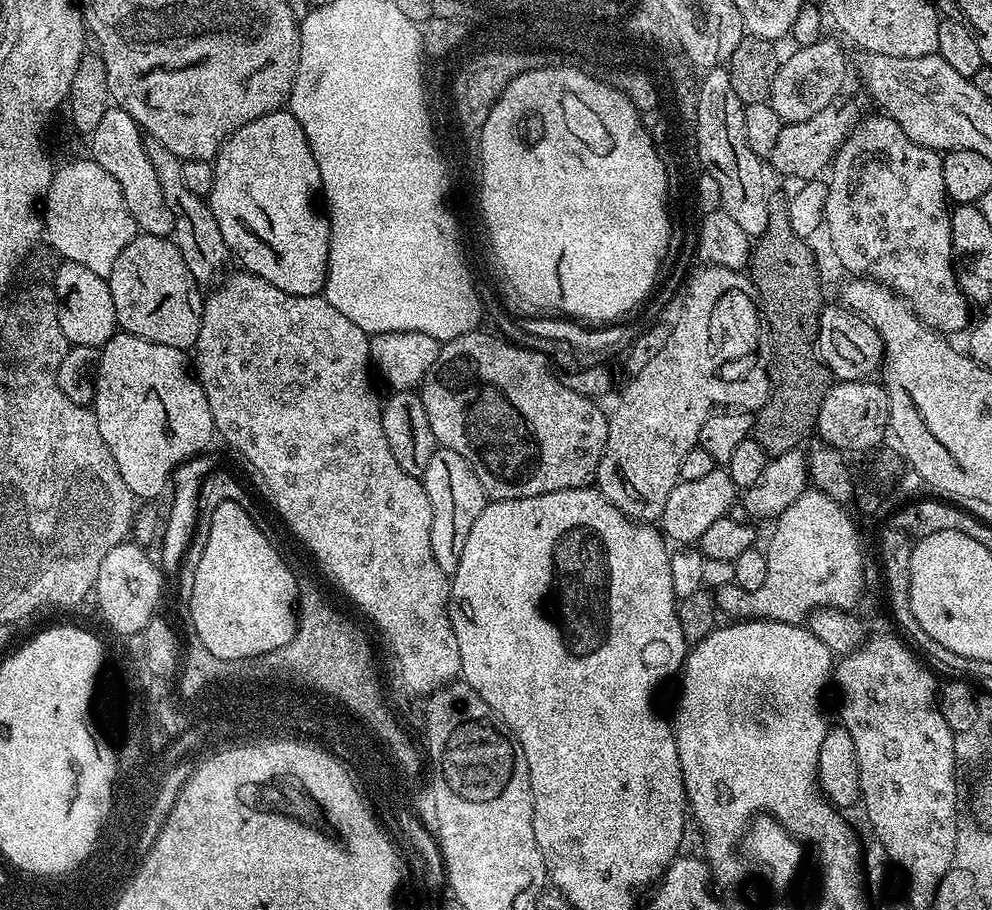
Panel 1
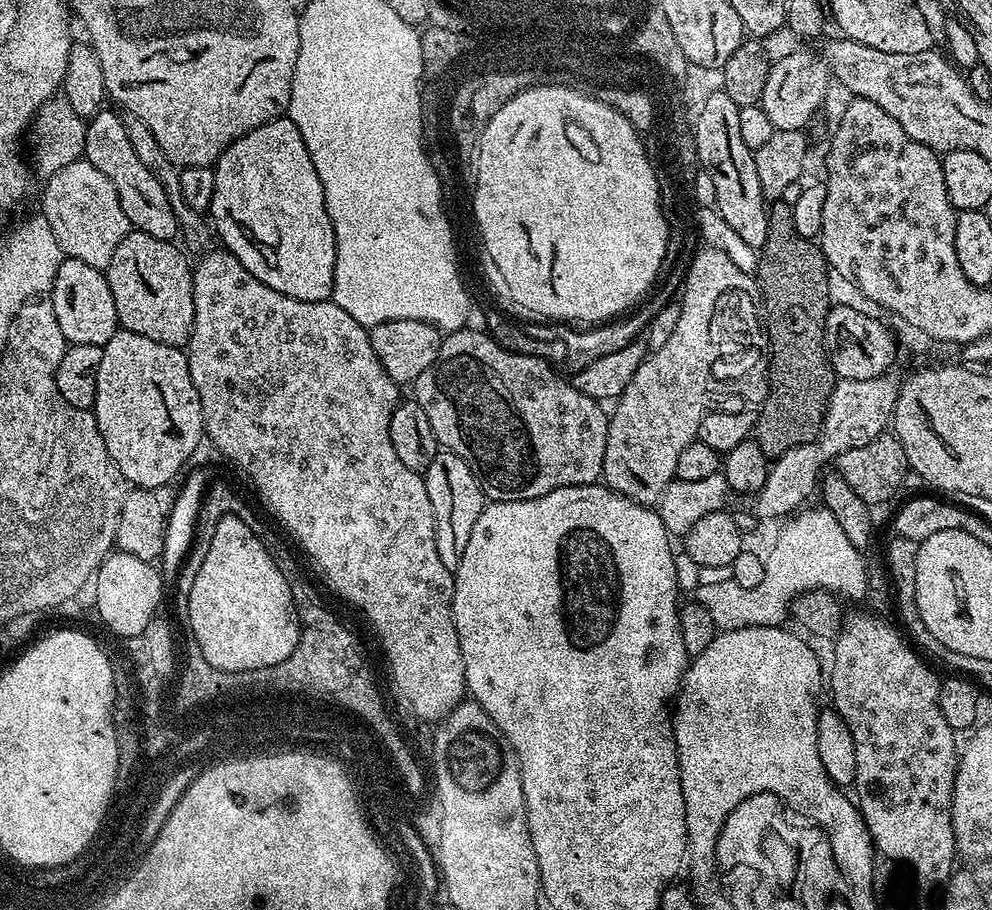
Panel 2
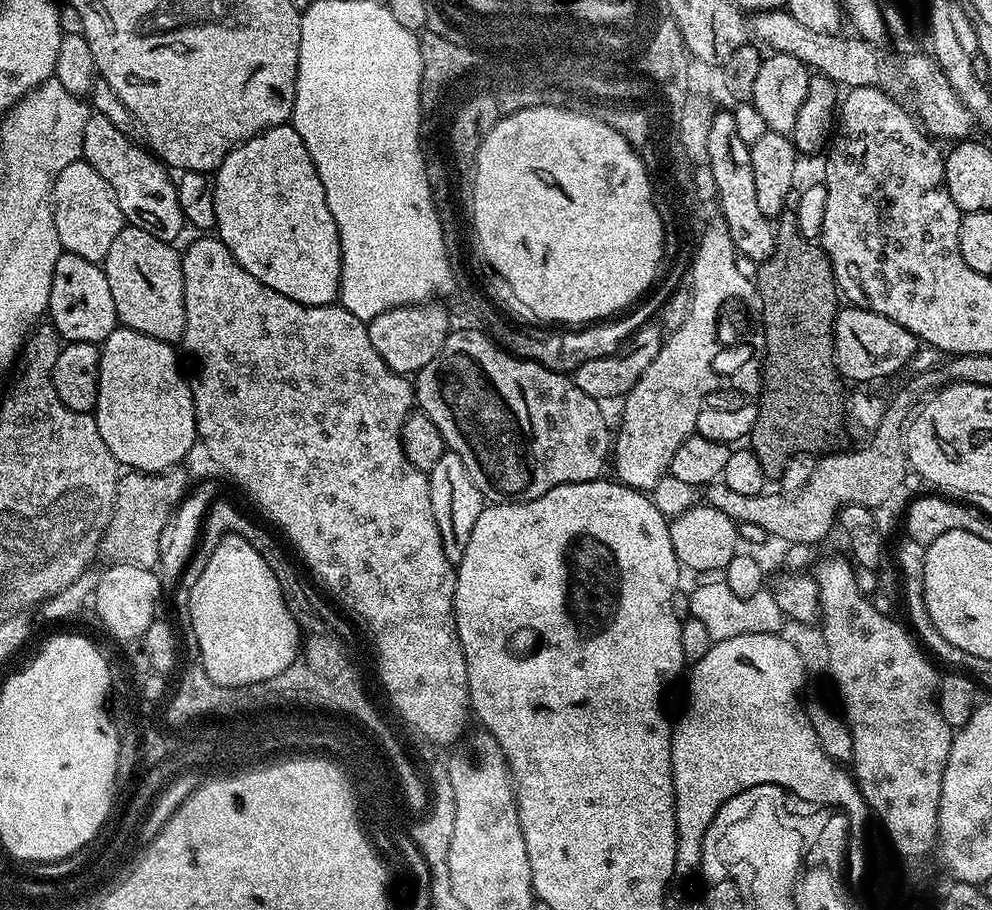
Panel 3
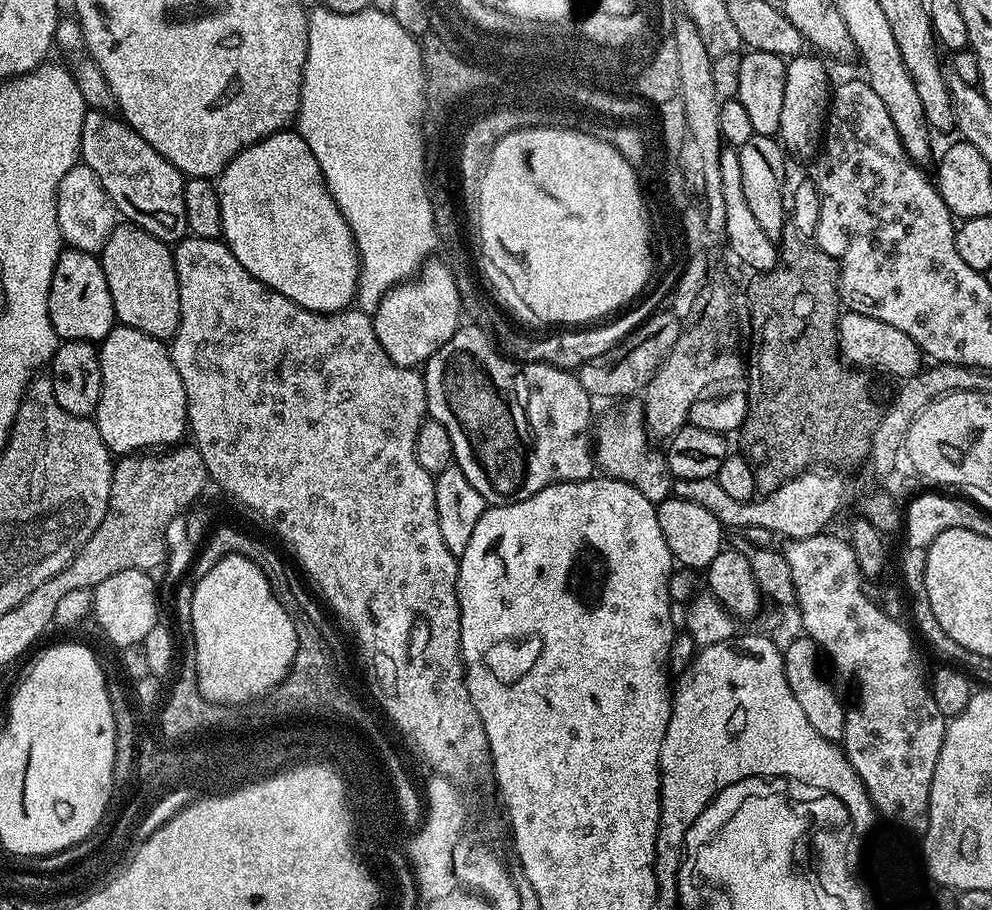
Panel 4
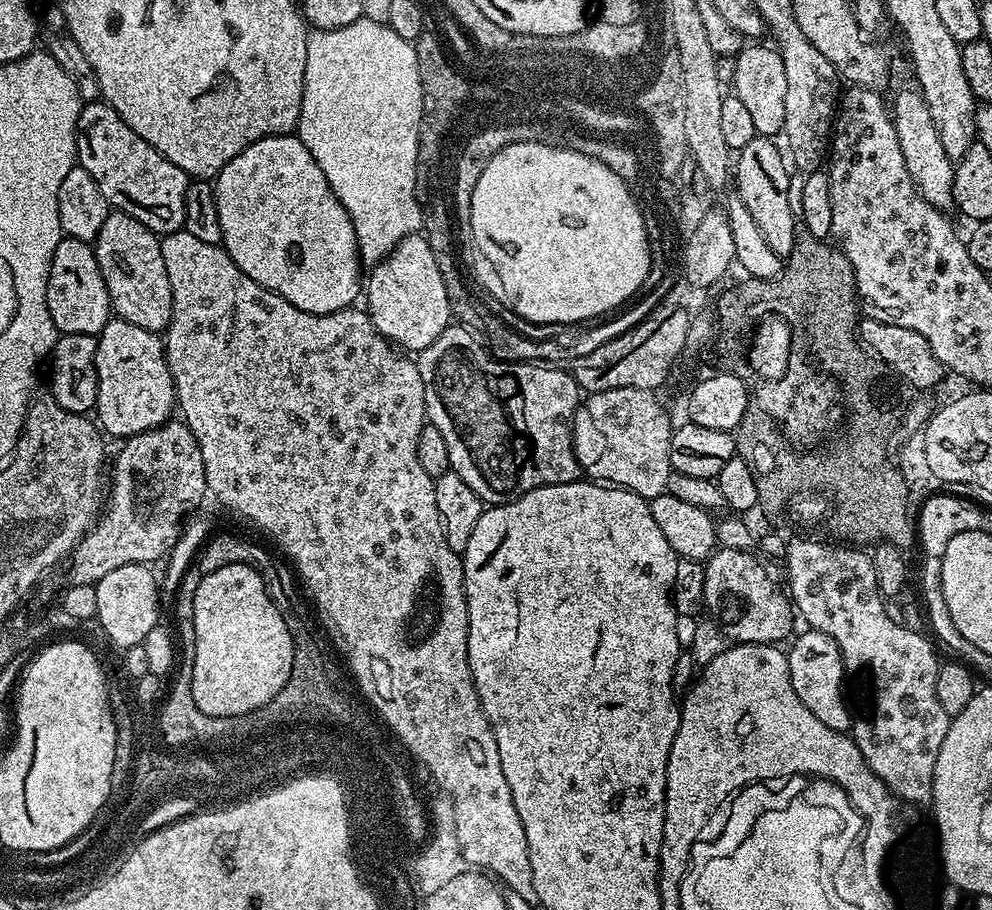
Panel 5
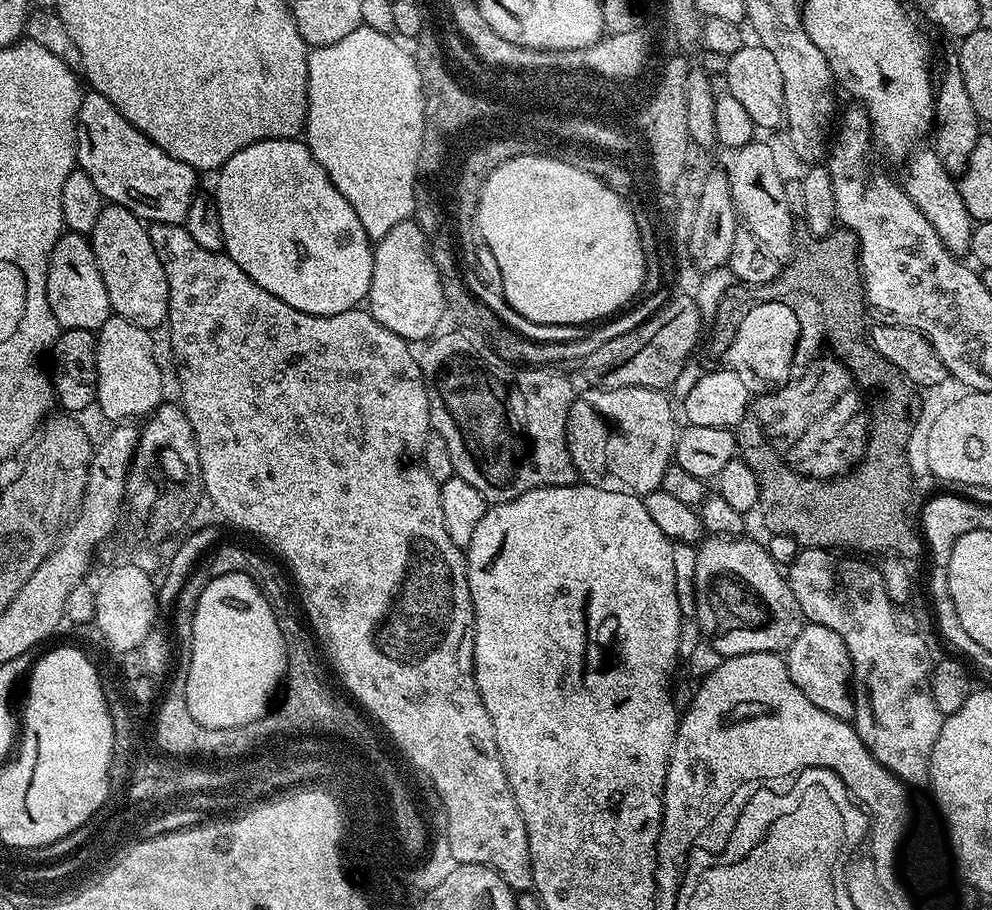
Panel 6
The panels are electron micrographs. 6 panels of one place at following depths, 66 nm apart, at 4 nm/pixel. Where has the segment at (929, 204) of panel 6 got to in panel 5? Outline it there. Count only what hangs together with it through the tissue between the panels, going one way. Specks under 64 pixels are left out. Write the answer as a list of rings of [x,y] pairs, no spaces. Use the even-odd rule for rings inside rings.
[[[919,87],[904,88],[893,100],[890,100],[892,125],[898,134],[898,146],[902,146],[902,158],[906,158],[906,170],[914,186],[930,202],[930,206],[941,210],[953,207],[952,191],[954,190],[954,162],[942,150],[942,141],[938,139],[938,130],[934,118],[930,118],[930,106],[926,106],[924,95]]]

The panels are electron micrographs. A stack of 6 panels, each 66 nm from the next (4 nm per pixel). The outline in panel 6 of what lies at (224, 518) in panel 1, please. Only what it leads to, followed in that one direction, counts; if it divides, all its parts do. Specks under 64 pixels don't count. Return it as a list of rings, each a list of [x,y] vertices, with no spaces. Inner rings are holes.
[[[222,574],[222,578],[214,578],[214,582],[210,582],[210,586],[206,586],[206,590],[202,590],[202,598],[198,598],[198,606],[194,610],[193,628],[192,680],[189,692],[184,695],[190,716],[204,728],[213,728],[214,730],[230,730],[232,727],[246,726],[246,722],[254,722],[265,716],[273,703],[272,695],[275,694],[276,687],[278,687],[278,692],[288,671],[288,645],[284,642],[283,628],[278,626],[278,622],[274,618],[274,610],[268,599],[264,597],[263,587],[246,574]]]

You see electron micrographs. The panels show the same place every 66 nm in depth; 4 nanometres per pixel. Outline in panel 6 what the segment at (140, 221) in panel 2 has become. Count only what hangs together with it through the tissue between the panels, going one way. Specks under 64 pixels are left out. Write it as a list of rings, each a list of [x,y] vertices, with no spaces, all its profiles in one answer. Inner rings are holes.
[[[88,90],[80,97],[78,114],[76,115],[76,162],[79,171],[85,172],[98,186],[101,197],[109,204],[117,204],[134,213],[139,220],[153,224],[183,225],[186,210],[190,210],[192,197],[197,195],[196,169],[186,166],[186,162],[178,162],[178,158],[170,158],[166,150],[162,150],[146,134],[139,132],[133,124],[126,122],[116,107],[102,94]]]

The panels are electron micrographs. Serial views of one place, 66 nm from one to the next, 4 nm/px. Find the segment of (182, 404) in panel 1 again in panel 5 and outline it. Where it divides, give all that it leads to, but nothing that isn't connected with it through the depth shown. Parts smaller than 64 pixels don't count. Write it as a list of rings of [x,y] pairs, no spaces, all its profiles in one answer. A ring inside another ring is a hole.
[[[119,318],[109,319],[96,341],[96,369],[98,370],[98,398],[94,412],[95,415],[100,415],[99,427],[107,435],[109,432],[112,436],[129,438],[148,432],[170,420],[173,415],[172,408],[174,412],[176,404],[176,387],[168,369],[164,341],[157,333],[142,330],[142,326],[134,326]]]

